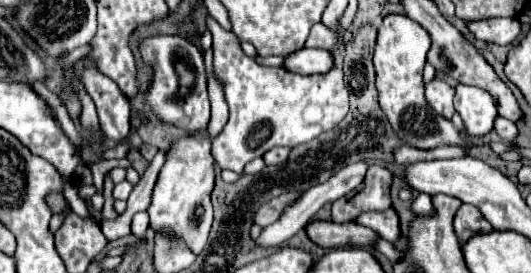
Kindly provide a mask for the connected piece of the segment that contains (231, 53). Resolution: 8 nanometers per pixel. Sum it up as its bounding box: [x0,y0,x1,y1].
[206,16,348,174]

